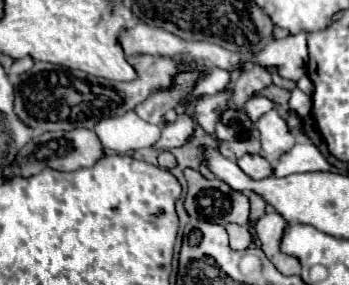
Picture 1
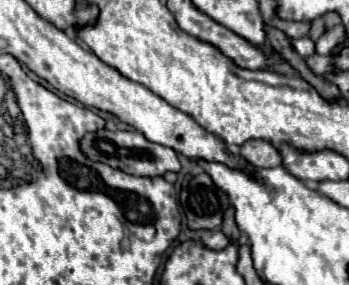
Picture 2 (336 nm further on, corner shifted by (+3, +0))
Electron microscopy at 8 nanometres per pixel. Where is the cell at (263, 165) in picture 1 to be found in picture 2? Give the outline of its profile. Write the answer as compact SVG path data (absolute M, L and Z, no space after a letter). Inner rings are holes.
M246 141L240 147L240 155L254 167L278 167L278 165L282 165L280 151L268 141Z

